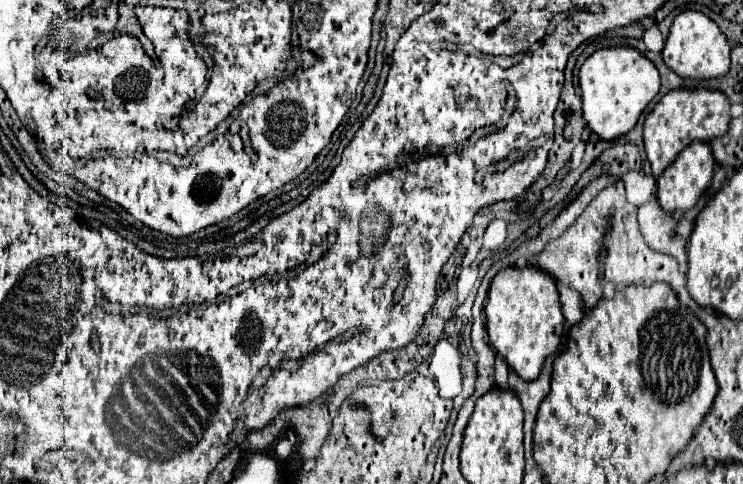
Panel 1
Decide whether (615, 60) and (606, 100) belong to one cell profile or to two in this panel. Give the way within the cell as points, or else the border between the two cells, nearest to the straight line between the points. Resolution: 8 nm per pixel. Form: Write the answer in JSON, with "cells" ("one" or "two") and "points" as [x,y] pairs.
{"cells":"one","points":[[608,78]]}

